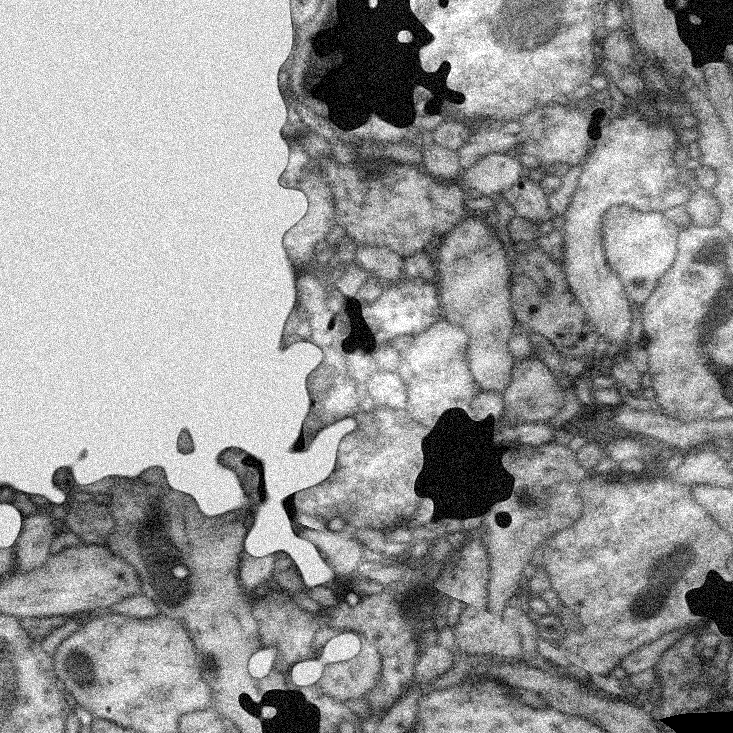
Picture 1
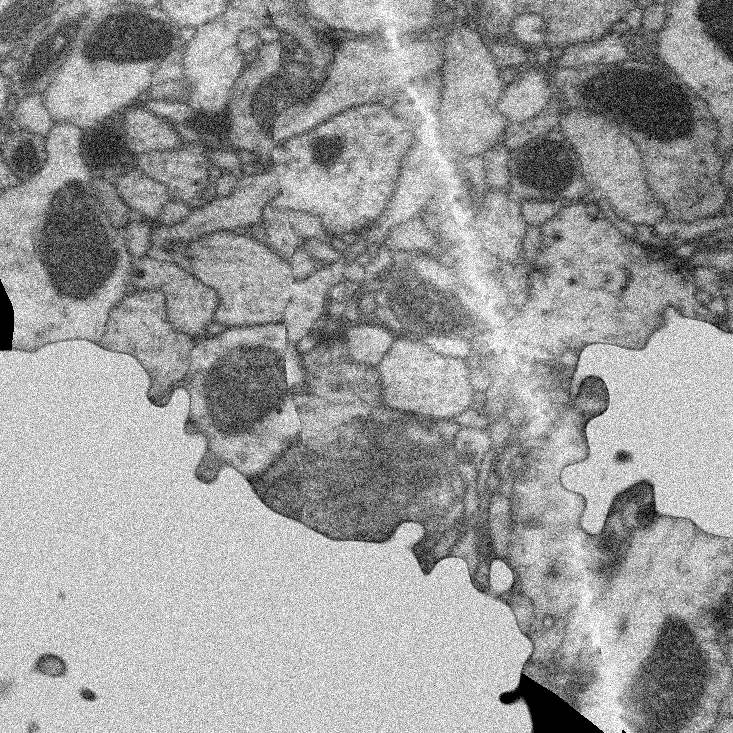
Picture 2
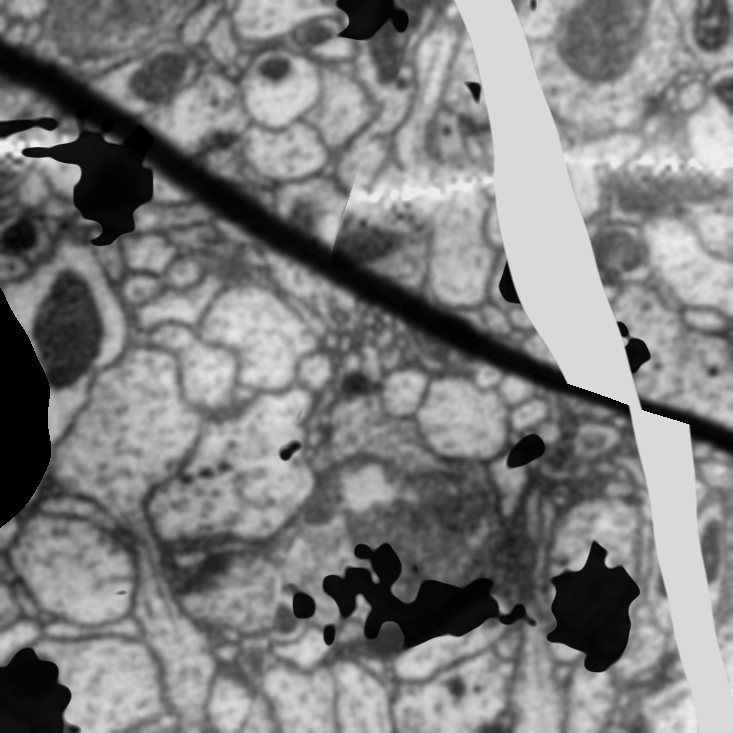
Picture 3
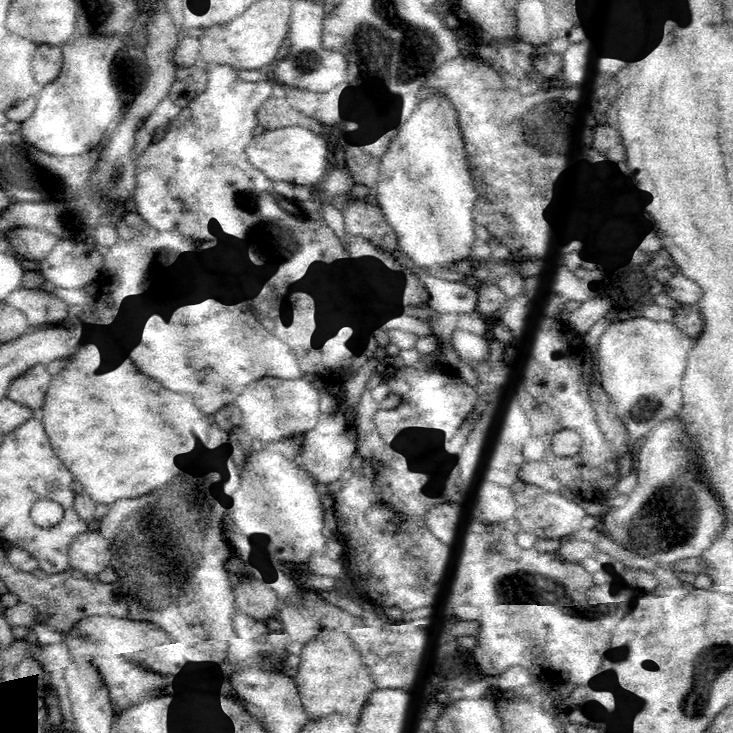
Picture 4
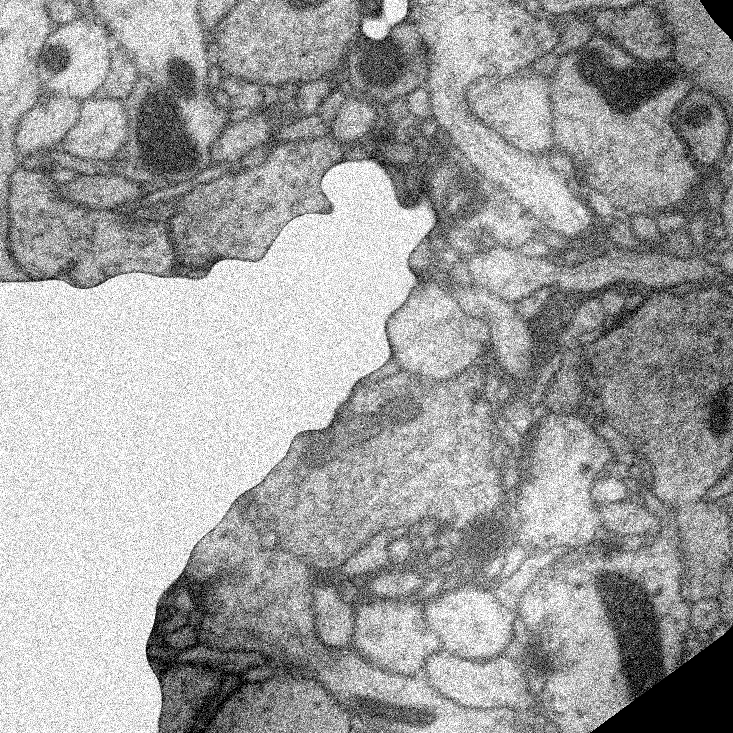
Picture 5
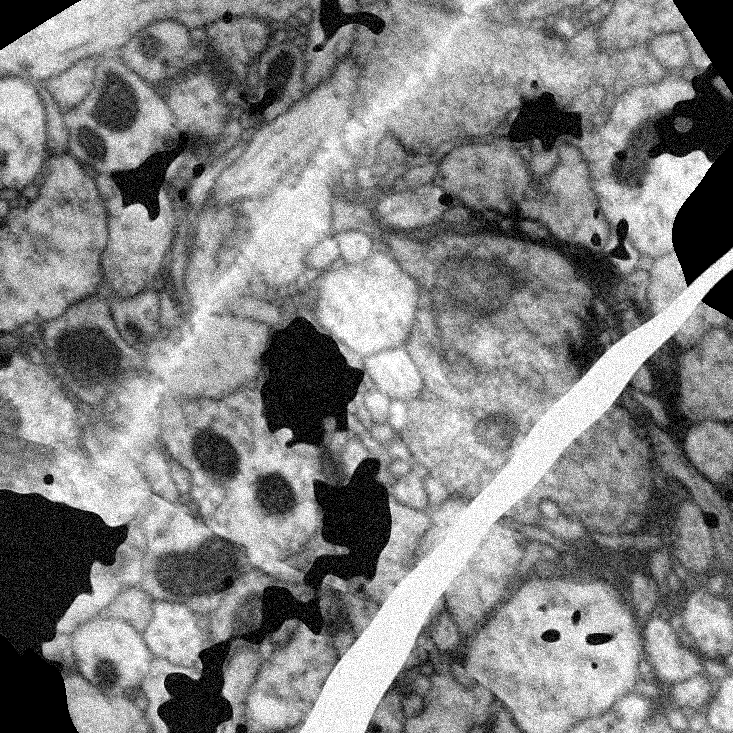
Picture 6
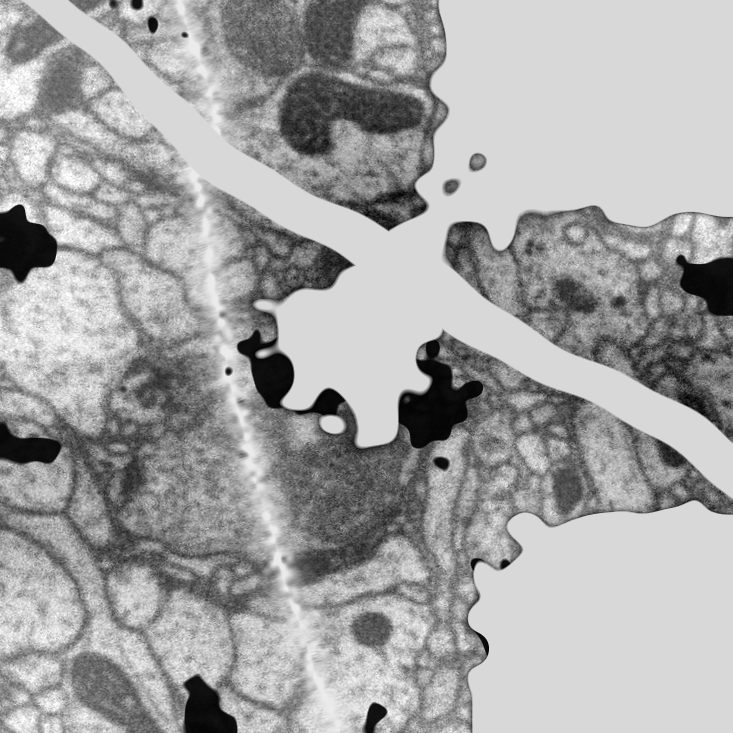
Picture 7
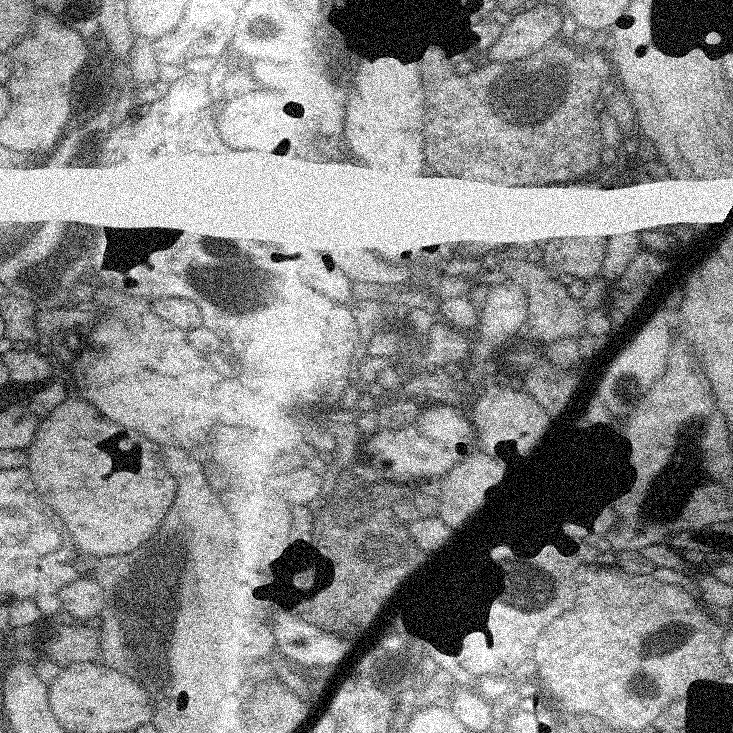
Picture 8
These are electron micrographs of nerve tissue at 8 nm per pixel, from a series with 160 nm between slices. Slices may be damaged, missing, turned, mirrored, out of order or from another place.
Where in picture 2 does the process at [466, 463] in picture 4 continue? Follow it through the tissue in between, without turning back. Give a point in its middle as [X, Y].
[415, 380]

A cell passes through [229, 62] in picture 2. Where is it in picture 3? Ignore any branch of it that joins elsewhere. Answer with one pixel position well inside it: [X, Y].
[212, 111]

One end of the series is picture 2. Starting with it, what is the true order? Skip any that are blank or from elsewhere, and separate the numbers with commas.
2, 3, 7, 6, 5, 1, 8, 4

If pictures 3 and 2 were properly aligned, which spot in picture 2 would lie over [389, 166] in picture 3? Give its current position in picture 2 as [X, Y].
[417, 47]

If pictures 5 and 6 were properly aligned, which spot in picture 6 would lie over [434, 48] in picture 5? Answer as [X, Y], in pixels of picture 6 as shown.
[77, 305]

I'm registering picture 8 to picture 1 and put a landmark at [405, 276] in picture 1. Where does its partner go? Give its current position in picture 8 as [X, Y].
[432, 415]

